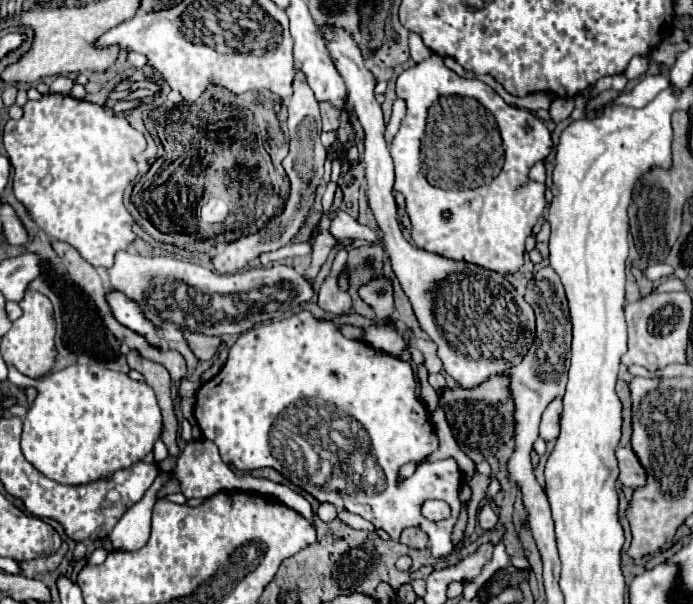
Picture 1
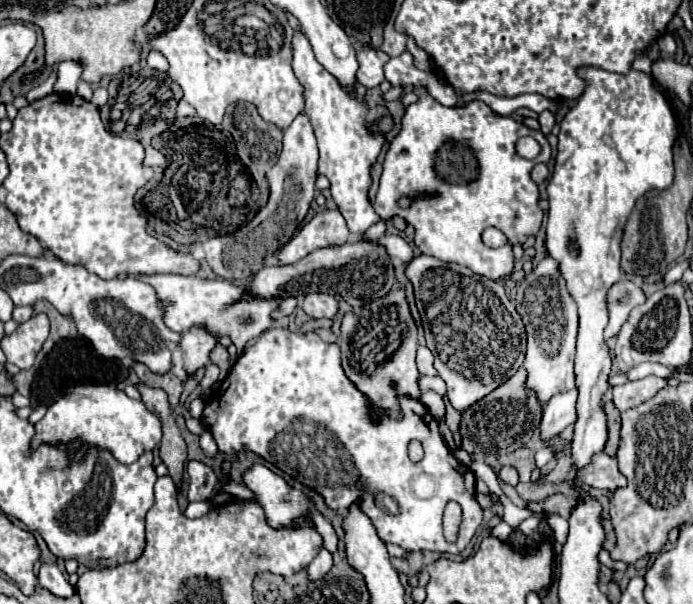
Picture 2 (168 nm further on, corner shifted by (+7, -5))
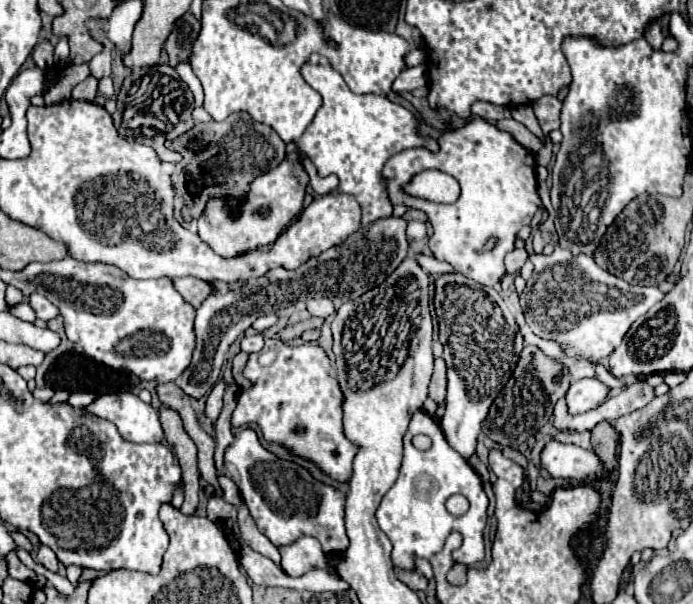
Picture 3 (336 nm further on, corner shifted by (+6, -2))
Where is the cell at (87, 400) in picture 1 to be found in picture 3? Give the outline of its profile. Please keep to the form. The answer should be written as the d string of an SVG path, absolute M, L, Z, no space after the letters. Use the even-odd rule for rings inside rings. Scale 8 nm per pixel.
M112 393L98 397L86 411L112 421L130 443L160 443L164 431L158 411L132 393Z

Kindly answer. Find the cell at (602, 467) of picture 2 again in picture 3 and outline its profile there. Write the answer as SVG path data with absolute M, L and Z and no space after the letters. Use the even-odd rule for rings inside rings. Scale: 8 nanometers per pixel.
M550 439L540 453L540 467L558 479L586 479L596 475L596 479L608 475L600 459L592 449L582 449L578 445L564 445Z

